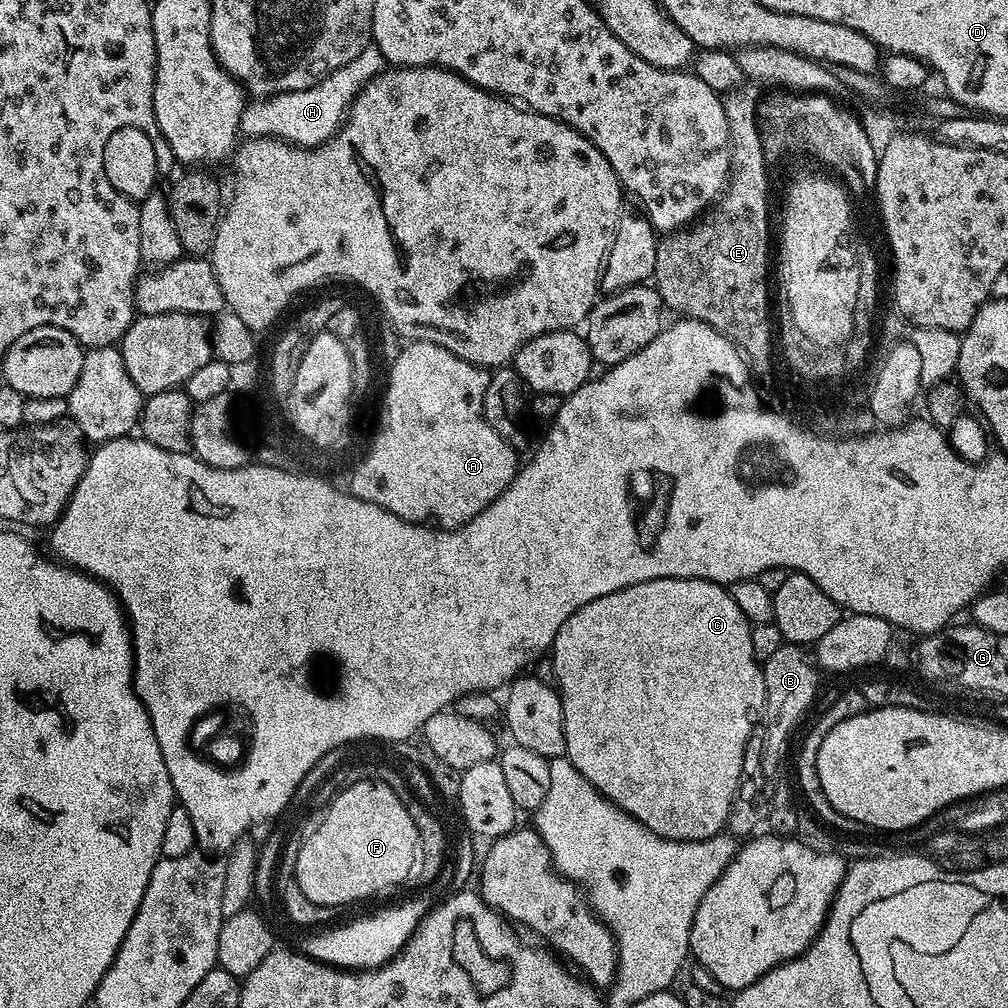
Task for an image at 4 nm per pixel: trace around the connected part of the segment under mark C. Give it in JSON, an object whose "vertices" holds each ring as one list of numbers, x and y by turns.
{"vertices":[[658,578,614,590,614,594,602,594,594,602,586,602,558,630,554,638,550,655,558,674,558,691,564,715,564,747,568,761,571,762,610,802,614,802,626,814,633,816,642,826,654,834,671,840,705,840,719,836,725,831,728,815,732,813,732,803,738,799,742,777,746,771,744,751,748,748,748,739,752,736,752,727,756,719,761,719,764,710,764,669,754,654,750,642,752,625,746,614,738,610,734,598,730,598,727,587,709,580,683,580,682,578]]}

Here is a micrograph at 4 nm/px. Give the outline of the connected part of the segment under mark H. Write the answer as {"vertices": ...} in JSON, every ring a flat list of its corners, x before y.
{"vertices":[[369,46,358,54,358,58,346,62,346,66,338,66,338,70,306,90,280,92,276,96,253,99,245,103,242,110,240,136,275,136,297,148,316,148,319,144,327,144,340,131,352,106,352,99,385,68,384,55,375,46]]}

